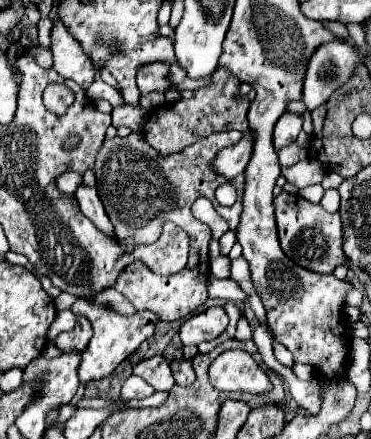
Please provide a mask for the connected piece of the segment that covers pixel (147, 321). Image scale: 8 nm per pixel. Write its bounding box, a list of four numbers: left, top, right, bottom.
[69,300,157,386]

